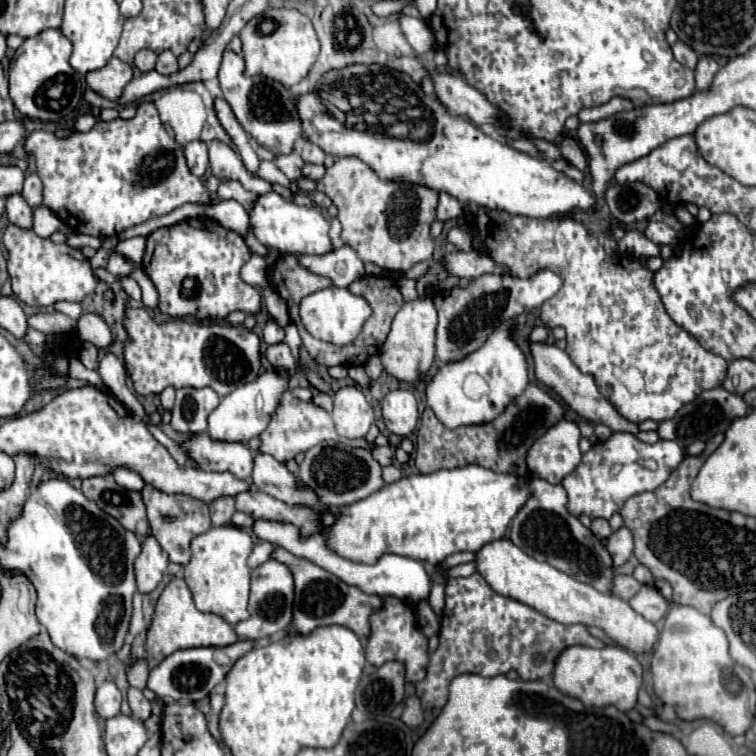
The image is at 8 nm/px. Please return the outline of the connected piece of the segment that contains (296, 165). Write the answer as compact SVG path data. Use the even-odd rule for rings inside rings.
M291 152L291 154L287 154L287 156L277 156L275 158L275 164L277 164L277 168L289 178L289 180L299 180L299 178L303 178L303 160L301 160L301 156L297 154L297 152Z

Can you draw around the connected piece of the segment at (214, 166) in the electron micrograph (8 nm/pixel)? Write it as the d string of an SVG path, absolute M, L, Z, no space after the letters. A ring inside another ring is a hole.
M213 140L209 144L209 162L211 162L211 172L213 176L221 180L239 180L247 190L257 192L257 194L267 194L271 190L271 184L261 180L259 176L251 176L243 162L239 160L237 152L219 140Z

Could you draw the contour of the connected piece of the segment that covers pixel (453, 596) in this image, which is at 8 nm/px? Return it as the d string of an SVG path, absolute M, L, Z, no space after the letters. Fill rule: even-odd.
M477 572L467 578L453 578L445 586L445 612L441 620L439 646L431 654L425 680L415 686L417 696L423 708L443 708L449 696L449 682L461 674L497 676L507 674L509 670L517 670L523 680L549 678L553 674L557 652L563 648L563 640L565 646L605 646L605 642L593 638L583 624L563 626L521 602L499 596Z

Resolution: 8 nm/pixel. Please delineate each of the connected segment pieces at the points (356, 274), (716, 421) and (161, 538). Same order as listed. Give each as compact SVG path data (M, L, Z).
M343 246L329 256L297 256L299 266L309 270L311 274L325 276L337 288L347 288L351 282L365 276L363 262L351 246Z
M719 386L719 388L713 388L713 390L701 392L693 402L685 404L671 420L663 420L657 428L657 434L663 440L673 440L673 442L681 444L683 448L687 448L695 440L709 440L717 432L725 432L735 418L747 416L747 412L749 412L749 408L747 408L747 404L741 396L727 392L725 388Z
M147 484L143 490L143 502L147 506L147 518L151 526L151 536L159 542L159 546L169 554L169 560L175 564L185 566L191 558L189 542L197 534L203 534L211 528L211 518L209 518L209 504L203 500L197 500L187 494L165 494L151 484Z

